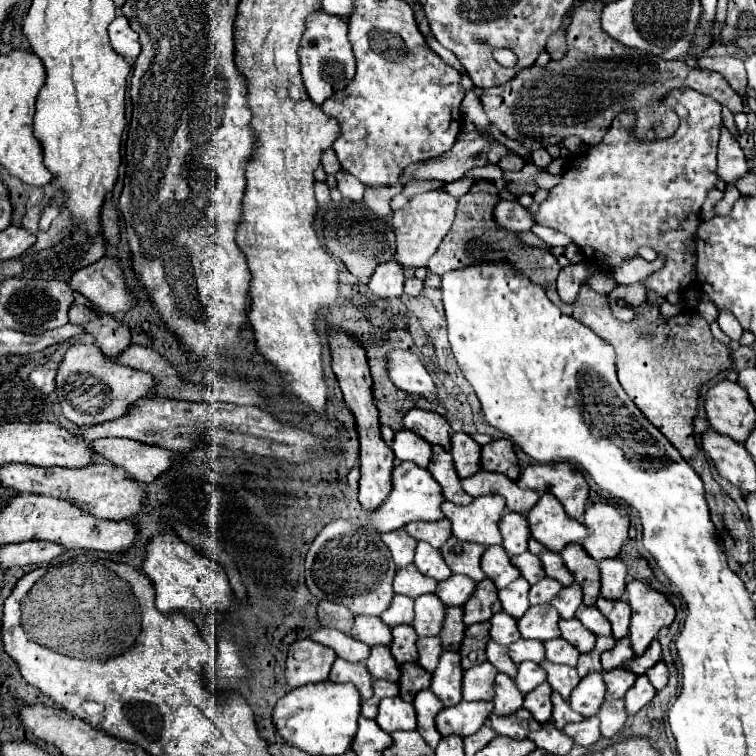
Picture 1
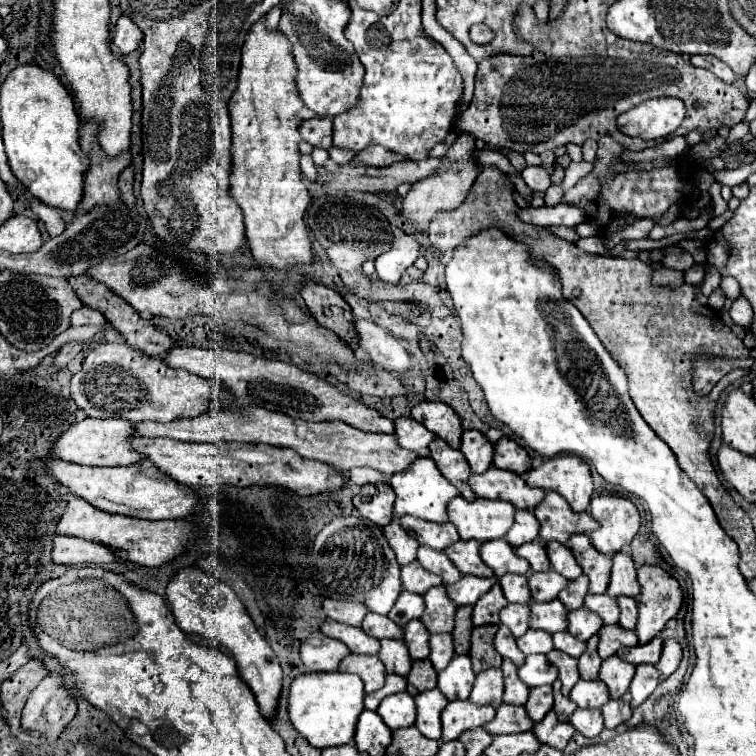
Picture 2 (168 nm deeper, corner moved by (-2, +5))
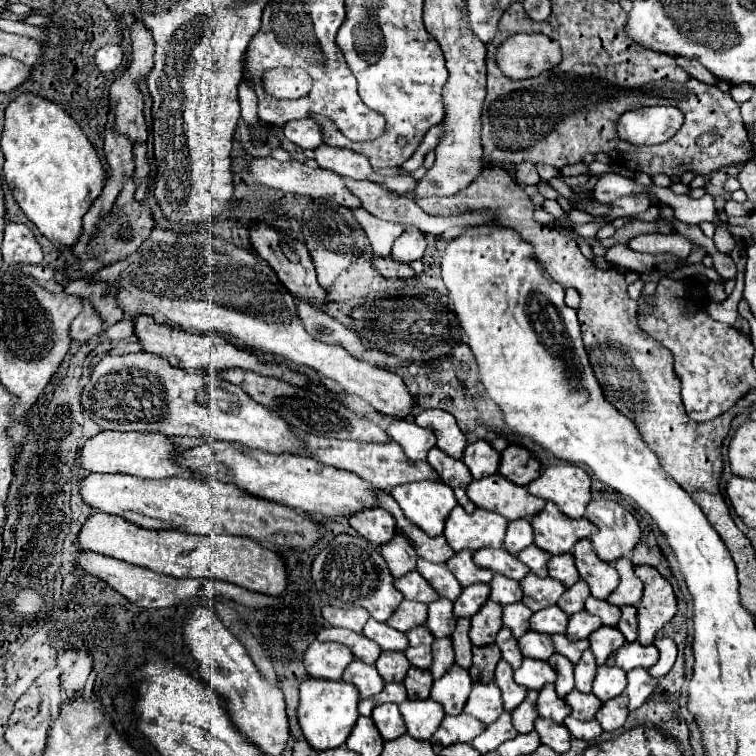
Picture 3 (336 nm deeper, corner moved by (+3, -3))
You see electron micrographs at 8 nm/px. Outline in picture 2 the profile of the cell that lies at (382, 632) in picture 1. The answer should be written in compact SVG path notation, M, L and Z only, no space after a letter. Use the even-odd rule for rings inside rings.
M372 611L366 613L362 621L362 631L374 639L402 639L402 629L384 615L374 615Z

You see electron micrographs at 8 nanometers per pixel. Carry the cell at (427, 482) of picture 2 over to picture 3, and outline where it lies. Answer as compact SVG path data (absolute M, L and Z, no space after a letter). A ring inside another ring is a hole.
M415 481L395 487L391 497L399 503L405 517L421 527L429 537L443 533L445 519L457 505L449 485L443 481Z

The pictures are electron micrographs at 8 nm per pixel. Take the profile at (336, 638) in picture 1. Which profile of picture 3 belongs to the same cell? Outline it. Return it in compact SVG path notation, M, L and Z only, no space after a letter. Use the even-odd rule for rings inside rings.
M327 627L327 629L321 629L317 633L317 639L319 641L337 641L337 643L343 643L347 645L353 655L369 665L373 665L377 661L377 657L381 655L381 647L367 639L365 635L361 633L355 633L355 631L349 631L349 629L339 629L339 627Z

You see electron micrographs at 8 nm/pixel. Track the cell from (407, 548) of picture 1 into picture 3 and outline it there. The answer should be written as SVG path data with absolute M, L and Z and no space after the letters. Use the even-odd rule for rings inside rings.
M395 535L389 543L385 543L381 547L381 555L387 561L389 571L395 579L411 573L417 563L417 553L403 535Z

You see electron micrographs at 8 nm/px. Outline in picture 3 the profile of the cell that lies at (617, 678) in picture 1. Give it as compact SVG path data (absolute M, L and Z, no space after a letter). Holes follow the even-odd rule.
M599 667L597 669L597 677L593 681L593 693L597 695L599 701L607 701L613 699L617 695L621 695L625 691L627 679L625 679L625 671L617 669L617 667Z

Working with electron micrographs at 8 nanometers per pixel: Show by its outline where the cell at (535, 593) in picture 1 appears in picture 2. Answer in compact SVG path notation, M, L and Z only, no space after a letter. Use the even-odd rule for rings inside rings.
M548 569L544 573L530 573L528 585L534 601L550 601L556 599L558 593L568 585L568 579L558 575L554 569Z

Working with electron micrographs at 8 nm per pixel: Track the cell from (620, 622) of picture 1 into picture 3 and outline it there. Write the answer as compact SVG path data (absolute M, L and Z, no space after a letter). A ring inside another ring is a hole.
M623 605L621 611L623 615L617 623L617 629L623 633L627 643L633 643L637 641L637 609L633 605Z

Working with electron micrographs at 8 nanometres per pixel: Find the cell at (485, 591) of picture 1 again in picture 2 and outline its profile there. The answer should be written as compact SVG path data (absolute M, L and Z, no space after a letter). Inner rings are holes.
M496 583L486 595L482 595L478 599L478 603L474 605L472 611L472 623L474 625L490 625L490 623L498 623L498 613L500 609L506 605L506 597L502 595L502 587Z

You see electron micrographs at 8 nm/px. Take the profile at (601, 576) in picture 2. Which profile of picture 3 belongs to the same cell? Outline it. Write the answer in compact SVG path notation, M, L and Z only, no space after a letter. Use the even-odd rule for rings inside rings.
M581 539L579 543L575 543L573 557L581 579L591 587L591 595L597 599L607 599L607 595L611 595L619 583L617 571L597 557L589 539Z

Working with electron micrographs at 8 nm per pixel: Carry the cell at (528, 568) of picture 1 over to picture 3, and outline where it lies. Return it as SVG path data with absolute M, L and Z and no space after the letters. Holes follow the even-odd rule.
M531 545L531 547L525 547L525 551L521 551L517 555L517 559L521 559L523 563L529 565L531 573L539 575L539 577L547 577L547 561L549 561L549 553L539 549L537 545Z

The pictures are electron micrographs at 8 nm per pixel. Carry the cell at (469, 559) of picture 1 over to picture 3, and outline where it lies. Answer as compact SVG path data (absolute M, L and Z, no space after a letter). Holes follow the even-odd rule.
M469 549L455 553L447 561L447 567L457 577L461 587L469 587L473 583L491 583L491 579L493 579L493 571L477 567L473 563L473 551L469 551Z

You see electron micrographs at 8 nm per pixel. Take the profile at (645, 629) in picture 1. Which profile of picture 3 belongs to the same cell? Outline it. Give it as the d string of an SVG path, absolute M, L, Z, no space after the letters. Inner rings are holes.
M639 565L635 567L635 573L645 585L643 599L637 605L637 619L639 619L637 641L641 645L651 645L657 631L665 623L669 623L677 613L677 599L671 583L665 577L661 577L655 567Z

